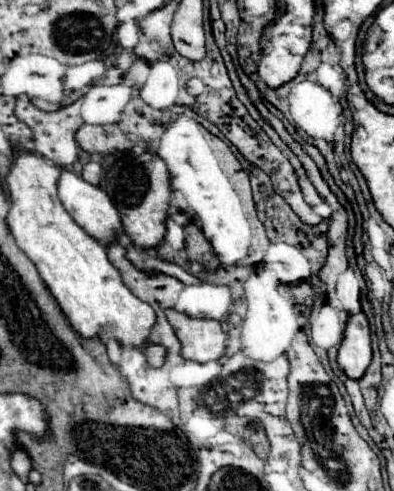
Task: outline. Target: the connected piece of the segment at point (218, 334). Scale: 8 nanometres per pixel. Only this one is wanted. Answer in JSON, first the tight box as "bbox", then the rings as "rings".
{"bbox":[165,309,225,363],"rings":[[[175,309],[165,311],[175,335],[181,341],[181,355],[189,361],[207,363],[225,353],[225,333],[219,321],[193,319]]]}

